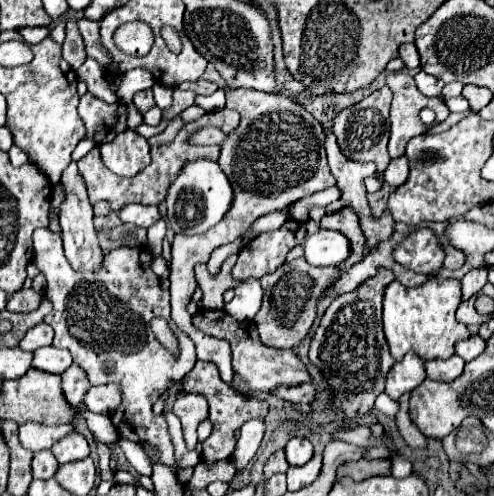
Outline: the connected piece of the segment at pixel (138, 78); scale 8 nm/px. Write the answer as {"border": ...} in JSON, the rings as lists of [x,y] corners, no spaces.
{"border":[[[130,69],[124,73],[122,77],[122,85],[118,89],[118,99],[120,103],[132,103],[132,97],[134,93],[138,91],[144,91],[144,89],[150,89],[154,85],[154,77],[148,69]]]}

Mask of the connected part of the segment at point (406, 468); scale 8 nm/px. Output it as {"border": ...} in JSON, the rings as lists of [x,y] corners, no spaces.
{"border":[[[396,456],[392,460],[391,475],[397,479],[402,479],[412,474],[412,463],[402,456]]]}

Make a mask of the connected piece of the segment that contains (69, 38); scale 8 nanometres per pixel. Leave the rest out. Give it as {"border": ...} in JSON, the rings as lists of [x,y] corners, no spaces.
{"border":[[[76,21],[66,23],[66,39],[62,43],[62,57],[74,70],[77,70],[86,61],[84,41]]]}

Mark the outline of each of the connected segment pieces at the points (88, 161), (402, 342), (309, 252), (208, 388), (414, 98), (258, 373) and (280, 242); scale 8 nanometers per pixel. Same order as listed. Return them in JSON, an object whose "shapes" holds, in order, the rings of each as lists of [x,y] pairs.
{"shapes":[[[[222,109],[222,111],[216,111],[216,113],[206,113],[204,117],[196,119],[196,121],[190,121],[186,123],[176,139],[168,145],[160,145],[160,147],[152,147],[152,165],[148,165],[146,171],[140,171],[134,179],[126,179],[126,177],[118,177],[114,175],[112,171],[108,171],[106,165],[100,163],[100,149],[94,147],[90,153],[86,153],[80,161],[78,161],[78,169],[80,169],[80,175],[86,179],[86,185],[88,185],[88,197],[90,197],[90,203],[98,203],[98,201],[108,201],[110,205],[110,211],[118,211],[122,209],[124,205],[128,203],[140,203],[140,205],[160,205],[166,197],[166,189],[168,185],[172,183],[172,177],[176,177],[176,173],[180,171],[180,165],[184,165],[184,161],[194,161],[196,157],[212,157],[214,161],[218,159],[220,155],[220,145],[214,145],[214,147],[194,147],[188,143],[188,137],[204,127],[204,125],[214,125],[214,127],[220,127],[224,133],[230,133],[238,127],[238,119],[240,115],[236,111],[230,111],[230,109]]],[[[432,277],[418,287],[406,289],[402,283],[392,281],[384,295],[384,333],[390,351],[396,361],[404,353],[414,351],[420,359],[448,359],[454,355],[454,345],[460,339],[468,339],[470,333],[464,323],[456,319],[456,309],[462,301],[460,281]]],[[[316,231],[304,241],[304,259],[316,267],[336,267],[348,257],[348,239],[336,231]]],[[[196,361],[194,369],[182,379],[182,387],[180,391],[184,393],[200,393],[208,399],[210,403],[210,423],[212,423],[212,435],[202,443],[202,461],[212,467],[219,460],[229,460],[236,446],[235,432],[242,427],[246,421],[254,419],[254,417],[266,417],[268,405],[266,401],[252,397],[252,399],[244,399],[240,393],[236,393],[232,387],[228,387],[220,375],[218,375],[218,367],[214,363],[206,363],[206,361]]],[[[406,69],[388,73],[386,85],[388,85],[390,91],[394,93],[392,109],[390,109],[390,141],[388,141],[388,153],[390,153],[390,157],[402,157],[402,155],[404,155],[404,149],[406,149],[406,143],[408,143],[412,137],[416,137],[416,135],[426,133],[426,131],[432,127],[432,125],[424,125],[424,123],[420,121],[420,111],[422,111],[424,107],[430,107],[430,109],[436,113],[434,125],[436,125],[436,123],[442,123],[442,121],[450,115],[450,111],[448,111],[448,107],[442,103],[440,97],[426,97],[426,95],[422,95],[422,93],[418,91],[416,83],[414,83],[414,77],[412,77]]],[[[200,311],[194,315],[194,325],[206,331],[208,335],[226,339],[232,345],[234,371],[244,381],[244,385],[252,391],[274,391],[278,387],[296,387],[302,383],[312,383],[310,373],[306,371],[304,363],[298,359],[298,355],[292,349],[274,349],[274,347],[266,347],[260,343],[258,329],[254,323],[250,323],[246,331],[226,311],[212,311],[212,313]]],[[[292,219],[286,221],[278,231],[258,235],[240,251],[238,263],[230,271],[232,279],[244,281],[248,277],[262,277],[274,273],[286,261],[288,251],[300,245],[304,237],[304,225]]]]}

